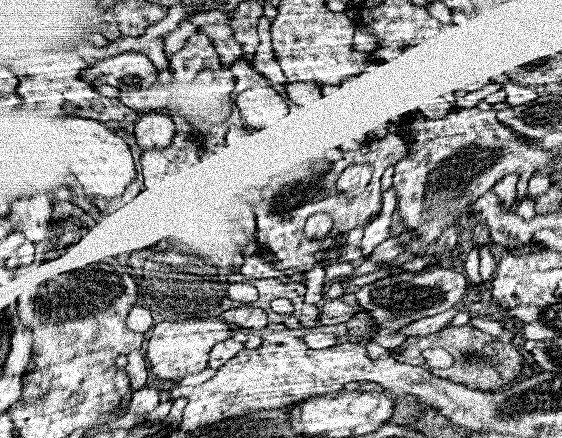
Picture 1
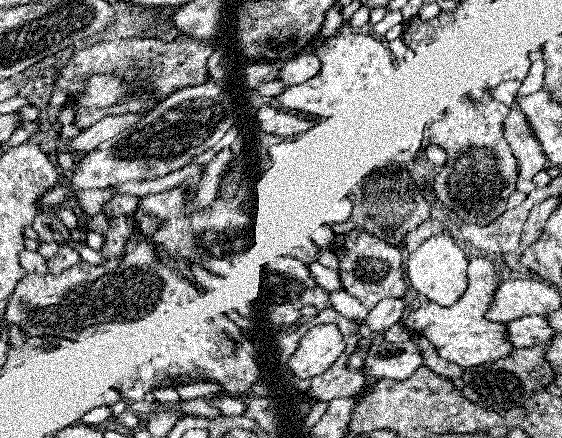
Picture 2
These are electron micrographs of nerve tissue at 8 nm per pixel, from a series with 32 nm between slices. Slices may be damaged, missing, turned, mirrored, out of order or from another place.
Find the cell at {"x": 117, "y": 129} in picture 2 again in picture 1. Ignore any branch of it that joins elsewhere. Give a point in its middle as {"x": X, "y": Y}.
{"x": 427, "y": 325}

